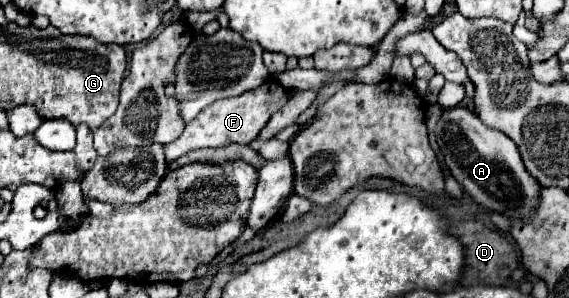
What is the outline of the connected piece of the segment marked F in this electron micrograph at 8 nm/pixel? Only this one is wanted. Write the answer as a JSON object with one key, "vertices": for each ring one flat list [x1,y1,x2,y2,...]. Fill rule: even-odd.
{"vertices":[[270,80,246,94,240,94,238,98,212,102,210,106,206,106,206,110,202,110,202,114,198,114,198,118,194,118,194,122,186,124,178,140,164,146,166,162,169,164,178,156,196,148,220,148,228,144,248,144,266,126,270,116,286,104,288,98,290,98,290,92,284,86,280,86,276,80]]}

